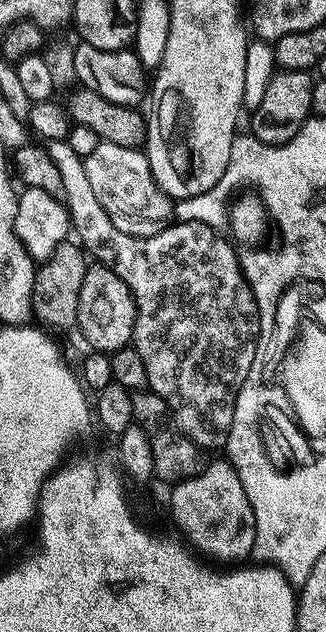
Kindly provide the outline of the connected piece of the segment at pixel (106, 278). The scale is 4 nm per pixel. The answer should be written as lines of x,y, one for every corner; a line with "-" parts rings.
88,266
81,285
75,322
77,330
87,338
91,351
112,353
128,346
134,337
135,299
129,285
110,266

